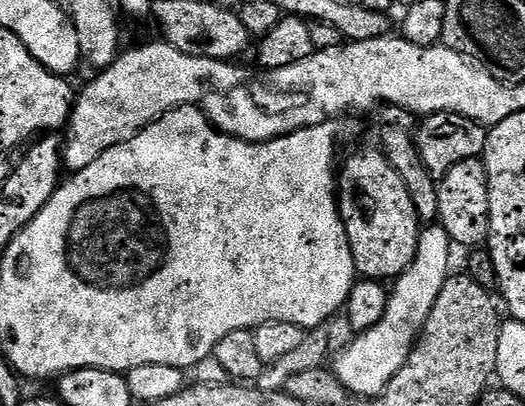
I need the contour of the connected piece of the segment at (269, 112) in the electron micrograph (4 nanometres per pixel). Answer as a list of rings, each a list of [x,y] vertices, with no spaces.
[[[251,87],[235,88],[222,94],[210,94],[202,102],[205,121],[216,127],[221,136],[234,136],[238,140],[248,140],[251,144],[269,144],[272,140],[281,140],[304,128],[318,126],[325,114],[318,105],[311,102],[292,102],[289,108],[263,108],[260,100],[251,92]]]

